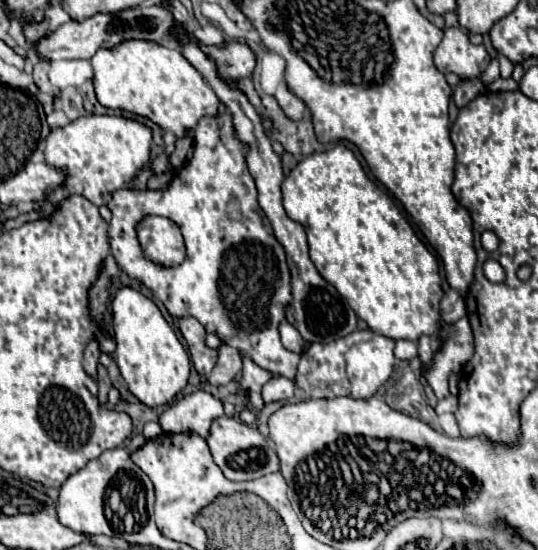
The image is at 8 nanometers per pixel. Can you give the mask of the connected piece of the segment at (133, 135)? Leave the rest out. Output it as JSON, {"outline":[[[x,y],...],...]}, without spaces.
{"outline":[[[81,116],[65,128],[51,130],[47,136],[45,162],[55,168],[67,168],[69,176],[65,180],[65,190],[57,190],[47,196],[55,206],[71,196],[81,194],[97,206],[103,206],[111,200],[111,194],[123,188],[137,170],[145,168],[151,160],[151,128],[145,124],[123,118],[123,116]]]}

